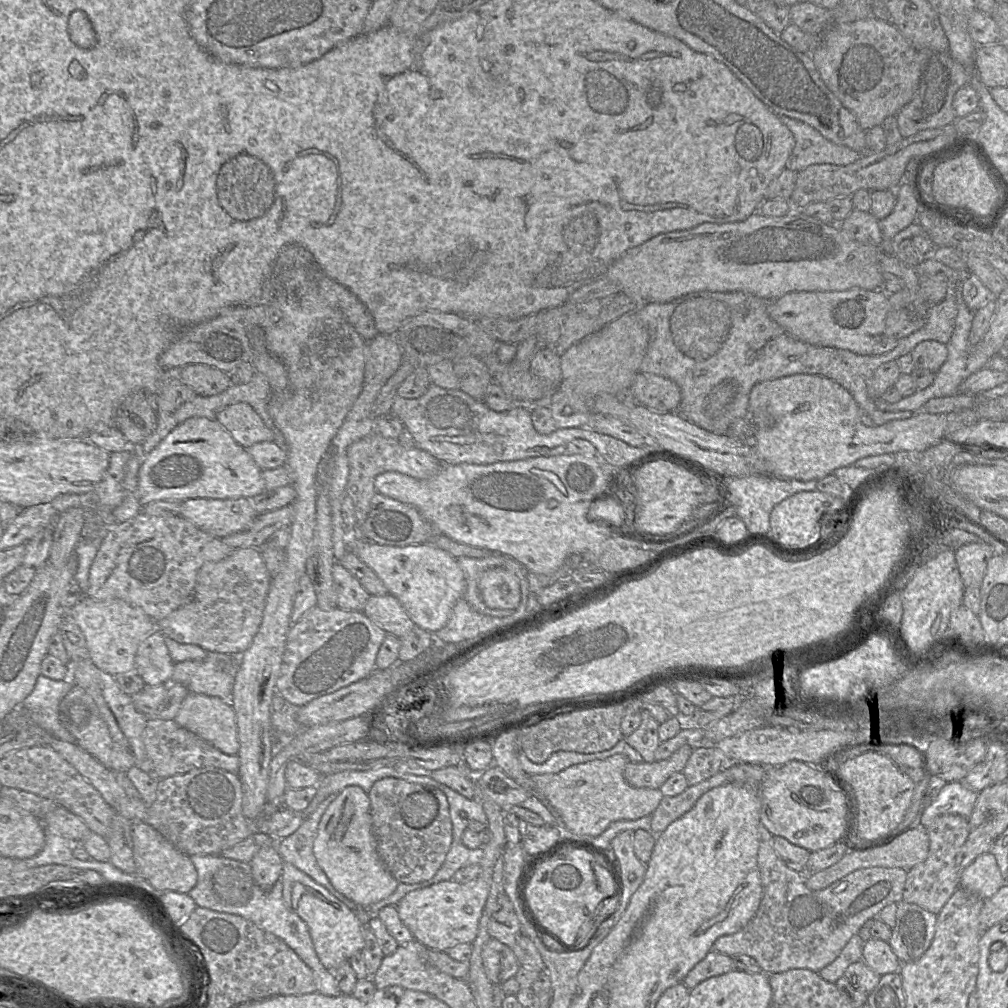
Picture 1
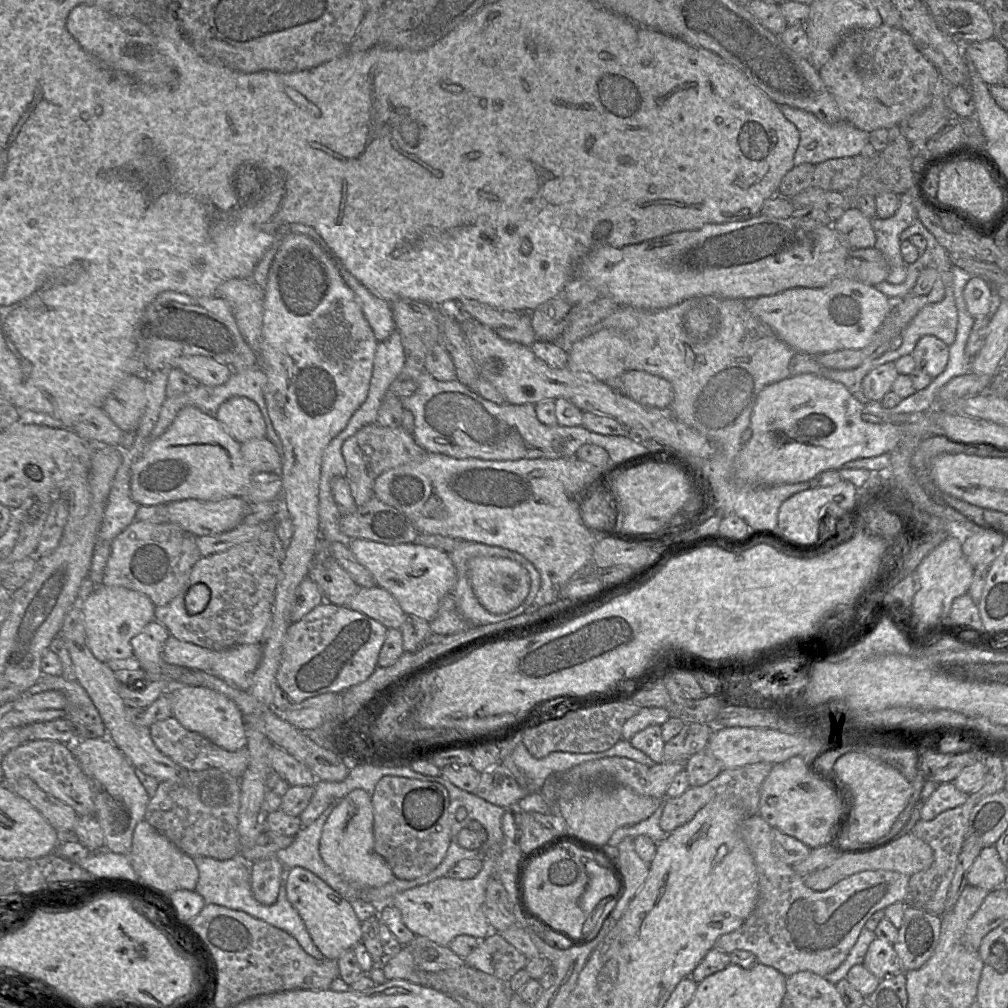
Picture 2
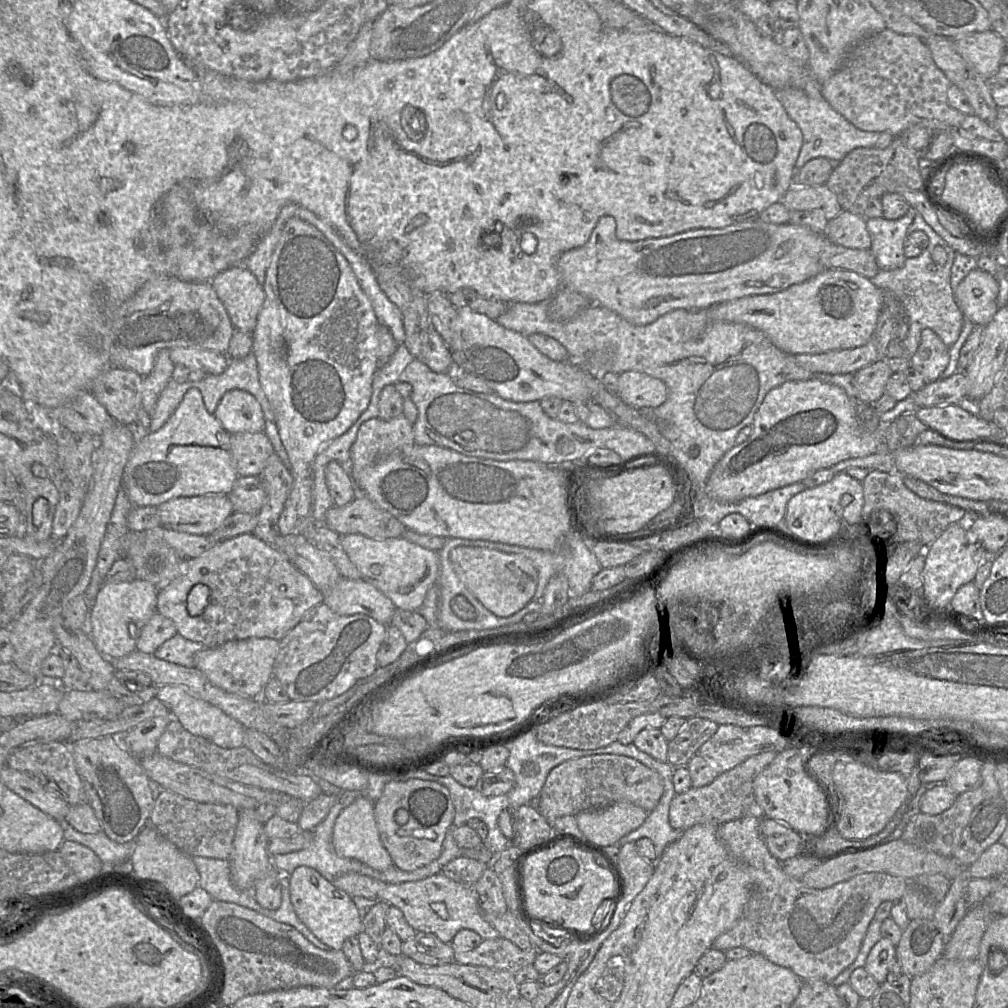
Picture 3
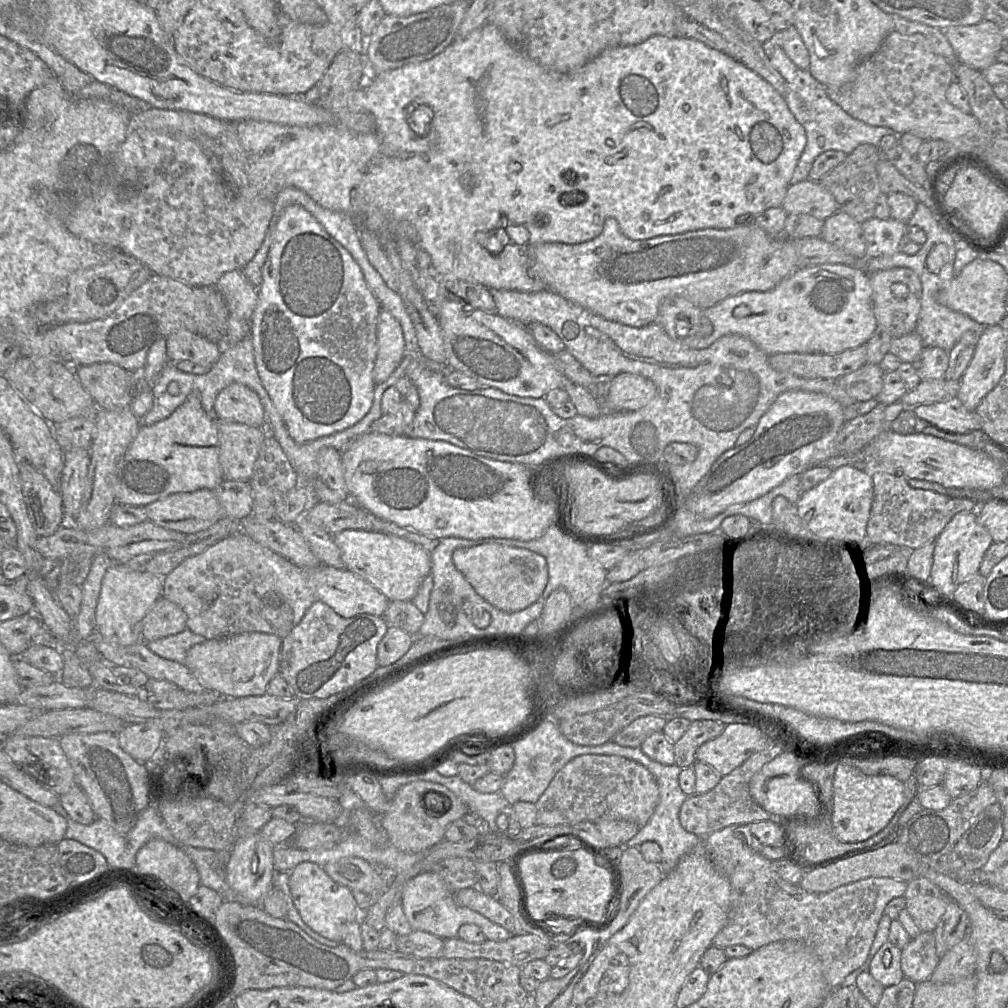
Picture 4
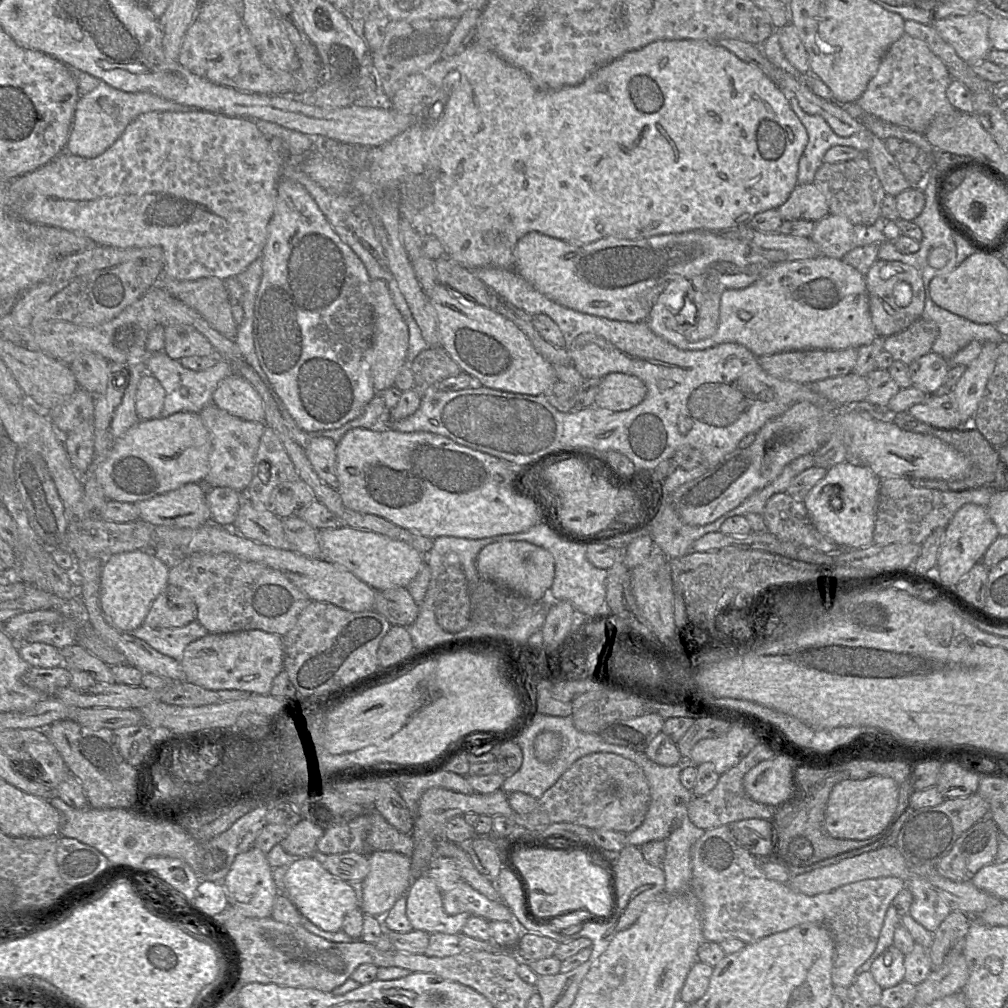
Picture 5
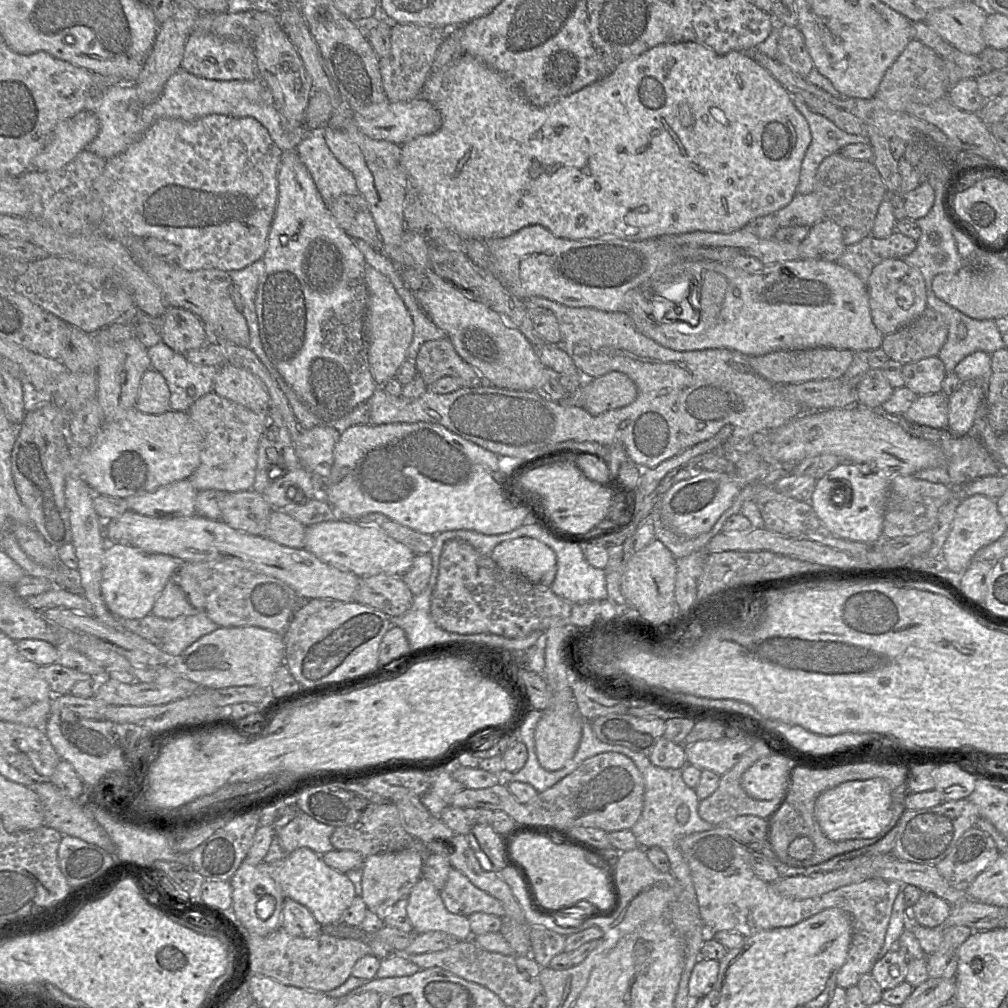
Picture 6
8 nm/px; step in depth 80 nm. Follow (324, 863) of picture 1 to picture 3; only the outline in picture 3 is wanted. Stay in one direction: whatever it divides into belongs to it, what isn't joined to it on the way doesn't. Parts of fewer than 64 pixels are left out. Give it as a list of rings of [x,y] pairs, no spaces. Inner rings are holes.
[[[360,794],[338,815],[333,827],[332,845],[339,857],[356,859],[377,871],[384,871],[393,865],[388,851],[380,840],[374,803],[365,794]]]

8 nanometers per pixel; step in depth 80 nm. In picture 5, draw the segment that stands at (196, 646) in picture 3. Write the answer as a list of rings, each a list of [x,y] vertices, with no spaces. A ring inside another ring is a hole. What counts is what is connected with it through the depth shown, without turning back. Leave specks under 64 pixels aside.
[[[194,619],[182,627],[153,629],[142,624],[131,633],[147,642],[158,652],[180,661],[188,644],[207,635],[209,632],[201,623]]]

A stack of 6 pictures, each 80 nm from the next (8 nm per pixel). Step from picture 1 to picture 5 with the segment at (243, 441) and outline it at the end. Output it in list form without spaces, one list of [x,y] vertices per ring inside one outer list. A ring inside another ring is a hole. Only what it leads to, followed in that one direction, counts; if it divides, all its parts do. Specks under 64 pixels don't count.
[[[234,373],[224,378],[213,395],[213,403],[219,408],[248,421],[265,421],[262,396],[243,376]]]

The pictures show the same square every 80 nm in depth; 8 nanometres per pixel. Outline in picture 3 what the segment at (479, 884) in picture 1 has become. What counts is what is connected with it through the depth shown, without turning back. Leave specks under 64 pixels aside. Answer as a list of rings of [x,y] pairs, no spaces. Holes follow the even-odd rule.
[[[349,872],[337,876],[333,884],[351,897],[361,896],[399,908],[407,923],[415,931],[434,934],[444,943],[450,943],[461,929],[473,930],[483,940],[500,937],[499,932],[483,918],[475,884],[461,884],[442,873],[418,881],[390,884],[366,875]]]

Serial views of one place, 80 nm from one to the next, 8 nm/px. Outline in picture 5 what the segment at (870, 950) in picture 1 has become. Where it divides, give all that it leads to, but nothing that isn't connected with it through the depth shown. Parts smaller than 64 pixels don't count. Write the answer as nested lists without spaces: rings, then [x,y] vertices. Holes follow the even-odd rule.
[[[891,945],[873,961],[869,971],[882,989],[893,987],[904,980],[904,956]]]

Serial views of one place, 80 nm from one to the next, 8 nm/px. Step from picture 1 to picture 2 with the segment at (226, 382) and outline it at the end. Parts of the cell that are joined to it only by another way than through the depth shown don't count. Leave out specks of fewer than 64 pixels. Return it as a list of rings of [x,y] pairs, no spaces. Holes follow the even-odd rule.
[[[202,355],[180,356],[173,361],[188,375],[198,380],[199,384],[218,386],[224,384],[231,375],[230,365],[222,364],[215,359]]]

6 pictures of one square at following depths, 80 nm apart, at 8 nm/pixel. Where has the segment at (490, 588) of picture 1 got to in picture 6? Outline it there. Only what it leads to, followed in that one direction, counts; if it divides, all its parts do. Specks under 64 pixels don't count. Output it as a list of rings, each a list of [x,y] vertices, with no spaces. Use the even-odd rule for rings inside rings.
[[[522,537],[497,545],[491,557],[504,570],[519,572],[535,584],[551,587],[557,572],[555,552],[541,541]]]

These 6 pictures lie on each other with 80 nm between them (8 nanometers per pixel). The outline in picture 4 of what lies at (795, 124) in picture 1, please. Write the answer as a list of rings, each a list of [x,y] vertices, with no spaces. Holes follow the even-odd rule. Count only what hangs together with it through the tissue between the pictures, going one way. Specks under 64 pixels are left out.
[[[771,38],[764,46],[772,67],[781,74],[788,86],[788,92],[782,96],[806,133],[806,145],[795,167],[791,184],[807,180],[815,158],[823,152],[837,150],[848,155],[861,144],[878,146],[883,136],[895,134],[891,128],[872,126],[847,114],[828,97],[826,87],[820,84],[808,69],[800,69],[788,58],[778,40]]]

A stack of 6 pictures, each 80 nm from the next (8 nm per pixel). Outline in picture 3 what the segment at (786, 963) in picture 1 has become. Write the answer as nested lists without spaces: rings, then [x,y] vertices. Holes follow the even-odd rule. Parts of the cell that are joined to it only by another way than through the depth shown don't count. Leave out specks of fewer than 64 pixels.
[[[742,817],[718,827],[718,838],[749,874],[751,892],[736,925],[720,935],[712,947],[721,951],[747,948],[774,964],[789,968],[802,980],[818,979],[832,983],[856,959],[877,908],[885,901],[899,902],[909,887],[909,881],[886,873],[864,873],[822,890],[805,886],[801,880],[786,874],[782,862],[770,853],[760,834],[761,820],[757,817]]]

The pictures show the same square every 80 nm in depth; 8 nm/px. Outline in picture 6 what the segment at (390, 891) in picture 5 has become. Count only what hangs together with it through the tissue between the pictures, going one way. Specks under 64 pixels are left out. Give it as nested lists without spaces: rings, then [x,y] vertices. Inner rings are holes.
[[[407,848],[365,857],[361,868],[361,897],[367,910],[383,917],[396,902],[407,898],[411,889],[422,878],[423,865],[422,848]]]

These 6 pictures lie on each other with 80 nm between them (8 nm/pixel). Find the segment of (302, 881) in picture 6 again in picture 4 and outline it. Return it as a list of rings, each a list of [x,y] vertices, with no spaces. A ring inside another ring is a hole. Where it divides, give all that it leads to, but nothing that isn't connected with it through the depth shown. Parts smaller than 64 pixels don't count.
[[[301,862],[289,873],[289,888],[293,903],[304,923],[330,940],[342,942],[345,927],[361,920],[352,891],[334,882],[324,868],[312,862]]]

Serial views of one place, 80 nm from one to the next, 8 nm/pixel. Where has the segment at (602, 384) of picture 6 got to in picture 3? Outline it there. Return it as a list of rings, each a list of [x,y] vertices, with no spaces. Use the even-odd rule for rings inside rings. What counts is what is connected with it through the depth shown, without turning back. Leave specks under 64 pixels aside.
[[[625,371],[619,374],[617,396],[636,409],[653,409],[666,401],[667,387],[644,372]]]

